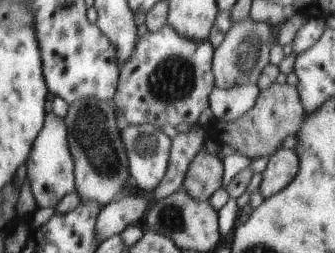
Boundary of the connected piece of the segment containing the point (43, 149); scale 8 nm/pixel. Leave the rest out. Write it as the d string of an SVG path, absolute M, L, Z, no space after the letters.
M52 111L46 115L45 119L25 161L27 180L30 182L30 191L34 201L37 202L37 208L56 207L67 193L75 190L75 163L67 142L65 121L54 115Z

